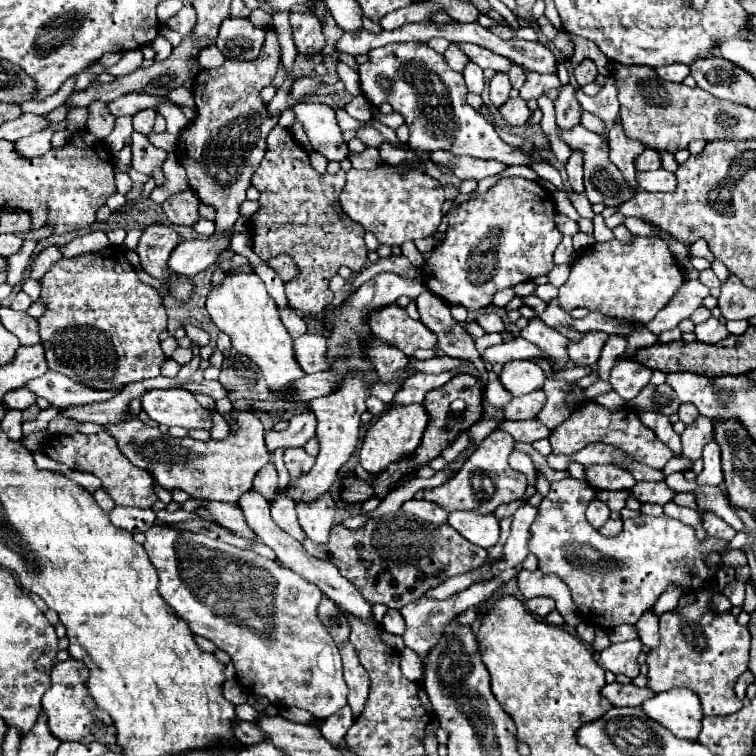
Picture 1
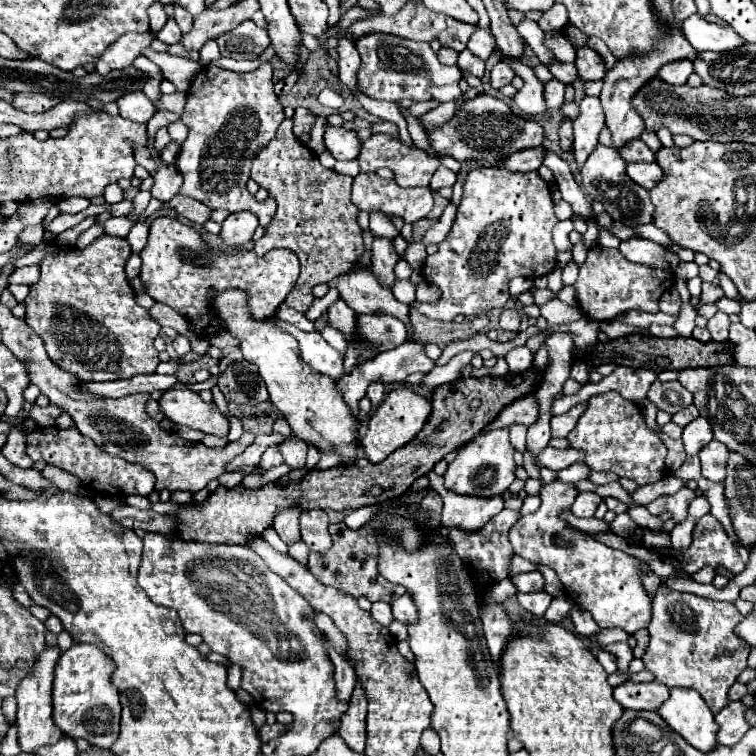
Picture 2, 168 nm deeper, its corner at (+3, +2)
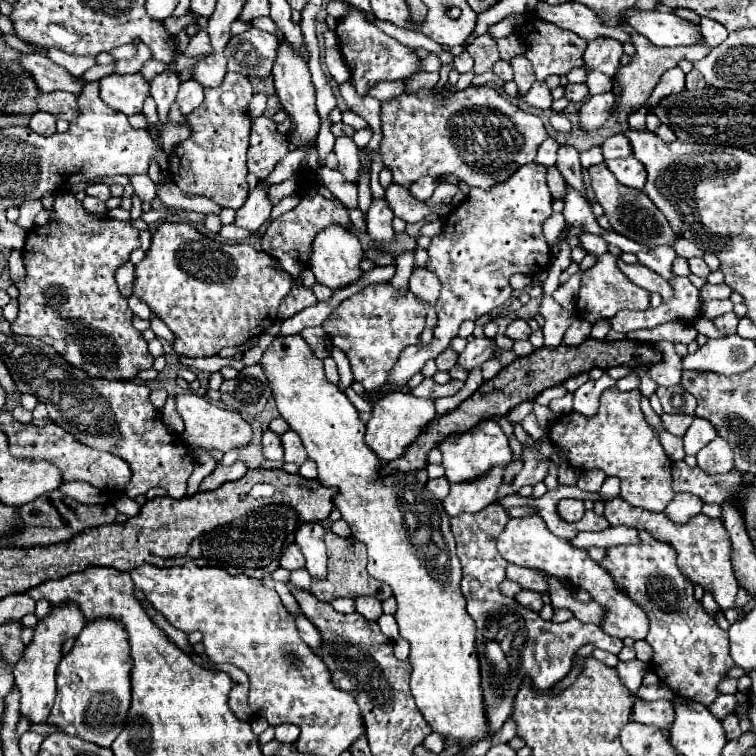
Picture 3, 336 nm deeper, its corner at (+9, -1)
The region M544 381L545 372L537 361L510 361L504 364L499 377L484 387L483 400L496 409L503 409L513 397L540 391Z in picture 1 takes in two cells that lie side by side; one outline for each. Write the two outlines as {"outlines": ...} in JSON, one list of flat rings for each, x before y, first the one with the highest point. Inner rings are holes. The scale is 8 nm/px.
{"outlines":[[[516,360,504,364,498,378,506,392,521,397,544,387,545,372,537,361]],[[499,378,489,381,488,386,484,387,483,400,496,409,503,409,512,398,510,392,506,392,505,388,503,388]]]}

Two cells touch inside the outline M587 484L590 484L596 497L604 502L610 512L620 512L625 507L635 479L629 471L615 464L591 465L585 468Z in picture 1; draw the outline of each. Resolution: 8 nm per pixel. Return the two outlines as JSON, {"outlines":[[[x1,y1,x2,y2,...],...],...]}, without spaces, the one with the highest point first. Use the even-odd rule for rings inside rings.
{"outlines":[[[615,464,591,465,585,468,587,484,598,490,631,490,635,479,629,471]],[[596,488,594,491,596,491,596,497,606,504,610,512,620,512,625,507,625,501,630,492,629,490,598,490]]]}

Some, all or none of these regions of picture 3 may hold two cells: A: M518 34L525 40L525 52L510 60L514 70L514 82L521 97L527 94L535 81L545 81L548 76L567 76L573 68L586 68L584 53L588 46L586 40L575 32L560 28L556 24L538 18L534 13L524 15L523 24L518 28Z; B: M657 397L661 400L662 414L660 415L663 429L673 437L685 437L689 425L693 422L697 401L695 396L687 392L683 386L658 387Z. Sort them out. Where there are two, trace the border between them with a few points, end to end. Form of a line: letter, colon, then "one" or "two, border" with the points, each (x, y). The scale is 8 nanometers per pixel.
A: two, border (521, 55), (531, 65), (536, 80)
B: two, border (663, 413), (679, 414), (694, 416)

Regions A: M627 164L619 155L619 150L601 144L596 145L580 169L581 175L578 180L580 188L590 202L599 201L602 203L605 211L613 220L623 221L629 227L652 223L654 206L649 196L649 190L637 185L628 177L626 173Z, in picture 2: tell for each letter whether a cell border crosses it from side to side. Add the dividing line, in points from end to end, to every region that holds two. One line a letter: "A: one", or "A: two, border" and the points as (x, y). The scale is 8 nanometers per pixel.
A: one

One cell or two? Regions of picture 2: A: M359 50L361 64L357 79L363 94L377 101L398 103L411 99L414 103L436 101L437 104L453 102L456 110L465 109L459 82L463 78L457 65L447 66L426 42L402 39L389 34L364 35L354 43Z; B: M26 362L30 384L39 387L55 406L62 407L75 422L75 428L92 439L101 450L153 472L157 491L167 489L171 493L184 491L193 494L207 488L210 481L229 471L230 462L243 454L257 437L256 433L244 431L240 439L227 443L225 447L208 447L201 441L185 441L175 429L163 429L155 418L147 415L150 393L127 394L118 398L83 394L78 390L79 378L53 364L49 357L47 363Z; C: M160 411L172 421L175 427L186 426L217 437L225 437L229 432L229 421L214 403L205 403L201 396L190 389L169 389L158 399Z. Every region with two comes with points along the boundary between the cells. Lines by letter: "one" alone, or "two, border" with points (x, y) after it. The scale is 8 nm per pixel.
A: one
B: one
C: one

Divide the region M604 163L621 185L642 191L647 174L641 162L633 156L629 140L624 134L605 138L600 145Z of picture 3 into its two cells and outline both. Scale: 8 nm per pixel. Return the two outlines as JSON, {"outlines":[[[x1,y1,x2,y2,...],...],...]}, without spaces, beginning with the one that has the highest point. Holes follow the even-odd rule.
{"outlines":[[[622,133,605,138,600,147,604,159,623,159,633,156,629,140]],[[628,156,623,159,604,159,604,163,621,185,639,191,645,187,647,174,635,156]]]}

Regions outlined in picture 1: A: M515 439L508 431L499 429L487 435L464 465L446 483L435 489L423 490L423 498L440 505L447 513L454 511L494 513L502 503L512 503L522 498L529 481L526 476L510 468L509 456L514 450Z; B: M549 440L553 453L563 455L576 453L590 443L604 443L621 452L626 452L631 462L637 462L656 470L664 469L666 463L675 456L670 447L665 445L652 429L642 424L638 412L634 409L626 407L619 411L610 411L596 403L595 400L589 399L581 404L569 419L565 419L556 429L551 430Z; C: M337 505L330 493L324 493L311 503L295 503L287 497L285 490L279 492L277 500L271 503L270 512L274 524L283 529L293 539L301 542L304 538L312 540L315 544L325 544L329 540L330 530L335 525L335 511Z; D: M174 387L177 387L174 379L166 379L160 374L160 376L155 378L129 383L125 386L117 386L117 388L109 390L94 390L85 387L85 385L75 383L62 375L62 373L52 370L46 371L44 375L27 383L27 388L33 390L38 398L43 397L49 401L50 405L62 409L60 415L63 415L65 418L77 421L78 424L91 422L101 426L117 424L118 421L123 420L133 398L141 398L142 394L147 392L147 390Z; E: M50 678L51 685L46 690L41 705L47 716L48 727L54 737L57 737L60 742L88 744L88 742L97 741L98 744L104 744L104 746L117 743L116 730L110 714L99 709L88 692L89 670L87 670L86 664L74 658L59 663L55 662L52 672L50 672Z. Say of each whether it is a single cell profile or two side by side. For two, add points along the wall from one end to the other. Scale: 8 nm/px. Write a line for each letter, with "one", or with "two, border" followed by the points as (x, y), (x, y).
A: one
B: one
C: two, border (295, 503), (297, 523), (306, 537)
D: two, border (124, 386), (109, 399), (81, 405), (70, 405), (62, 409)
E: one

